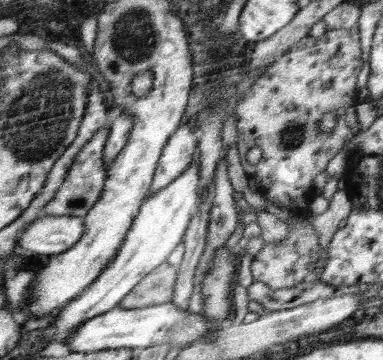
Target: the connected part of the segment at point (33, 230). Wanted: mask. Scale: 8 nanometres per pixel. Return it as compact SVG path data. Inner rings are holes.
M41 214L26 224L18 243L34 252L35 257L47 258L75 247L87 231L85 217Z

